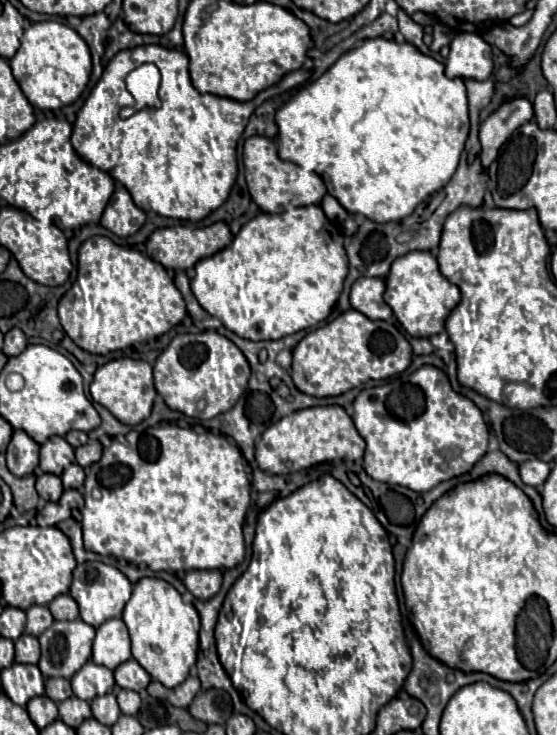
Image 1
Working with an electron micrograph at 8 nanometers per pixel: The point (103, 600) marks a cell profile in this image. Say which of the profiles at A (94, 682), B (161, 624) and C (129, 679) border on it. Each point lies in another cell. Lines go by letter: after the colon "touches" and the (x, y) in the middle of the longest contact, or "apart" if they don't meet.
A: apart
B: touches (127, 600)
C: apart

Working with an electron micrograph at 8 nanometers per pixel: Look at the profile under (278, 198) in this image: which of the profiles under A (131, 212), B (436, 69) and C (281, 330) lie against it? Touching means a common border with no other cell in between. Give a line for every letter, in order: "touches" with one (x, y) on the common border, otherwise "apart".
A: apart
B: touches (300, 165)
C: touches (288, 207)

